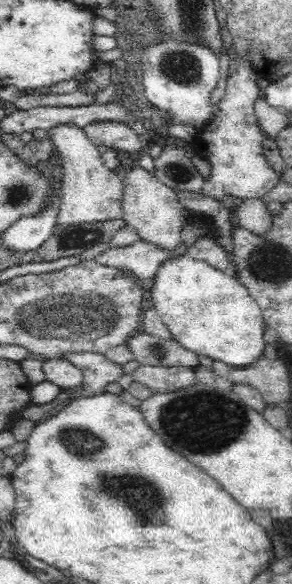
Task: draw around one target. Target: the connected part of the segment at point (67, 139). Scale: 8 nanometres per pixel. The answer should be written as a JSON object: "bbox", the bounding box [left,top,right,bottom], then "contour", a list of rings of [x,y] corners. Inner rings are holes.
{"bbox":[49,124,125,227],"contour":[[[63,124],[49,131],[55,145],[55,155],[61,165],[62,185],[57,204],[55,227],[123,219],[123,194],[125,175],[103,166],[101,147],[95,146],[82,131],[72,124]]]}

